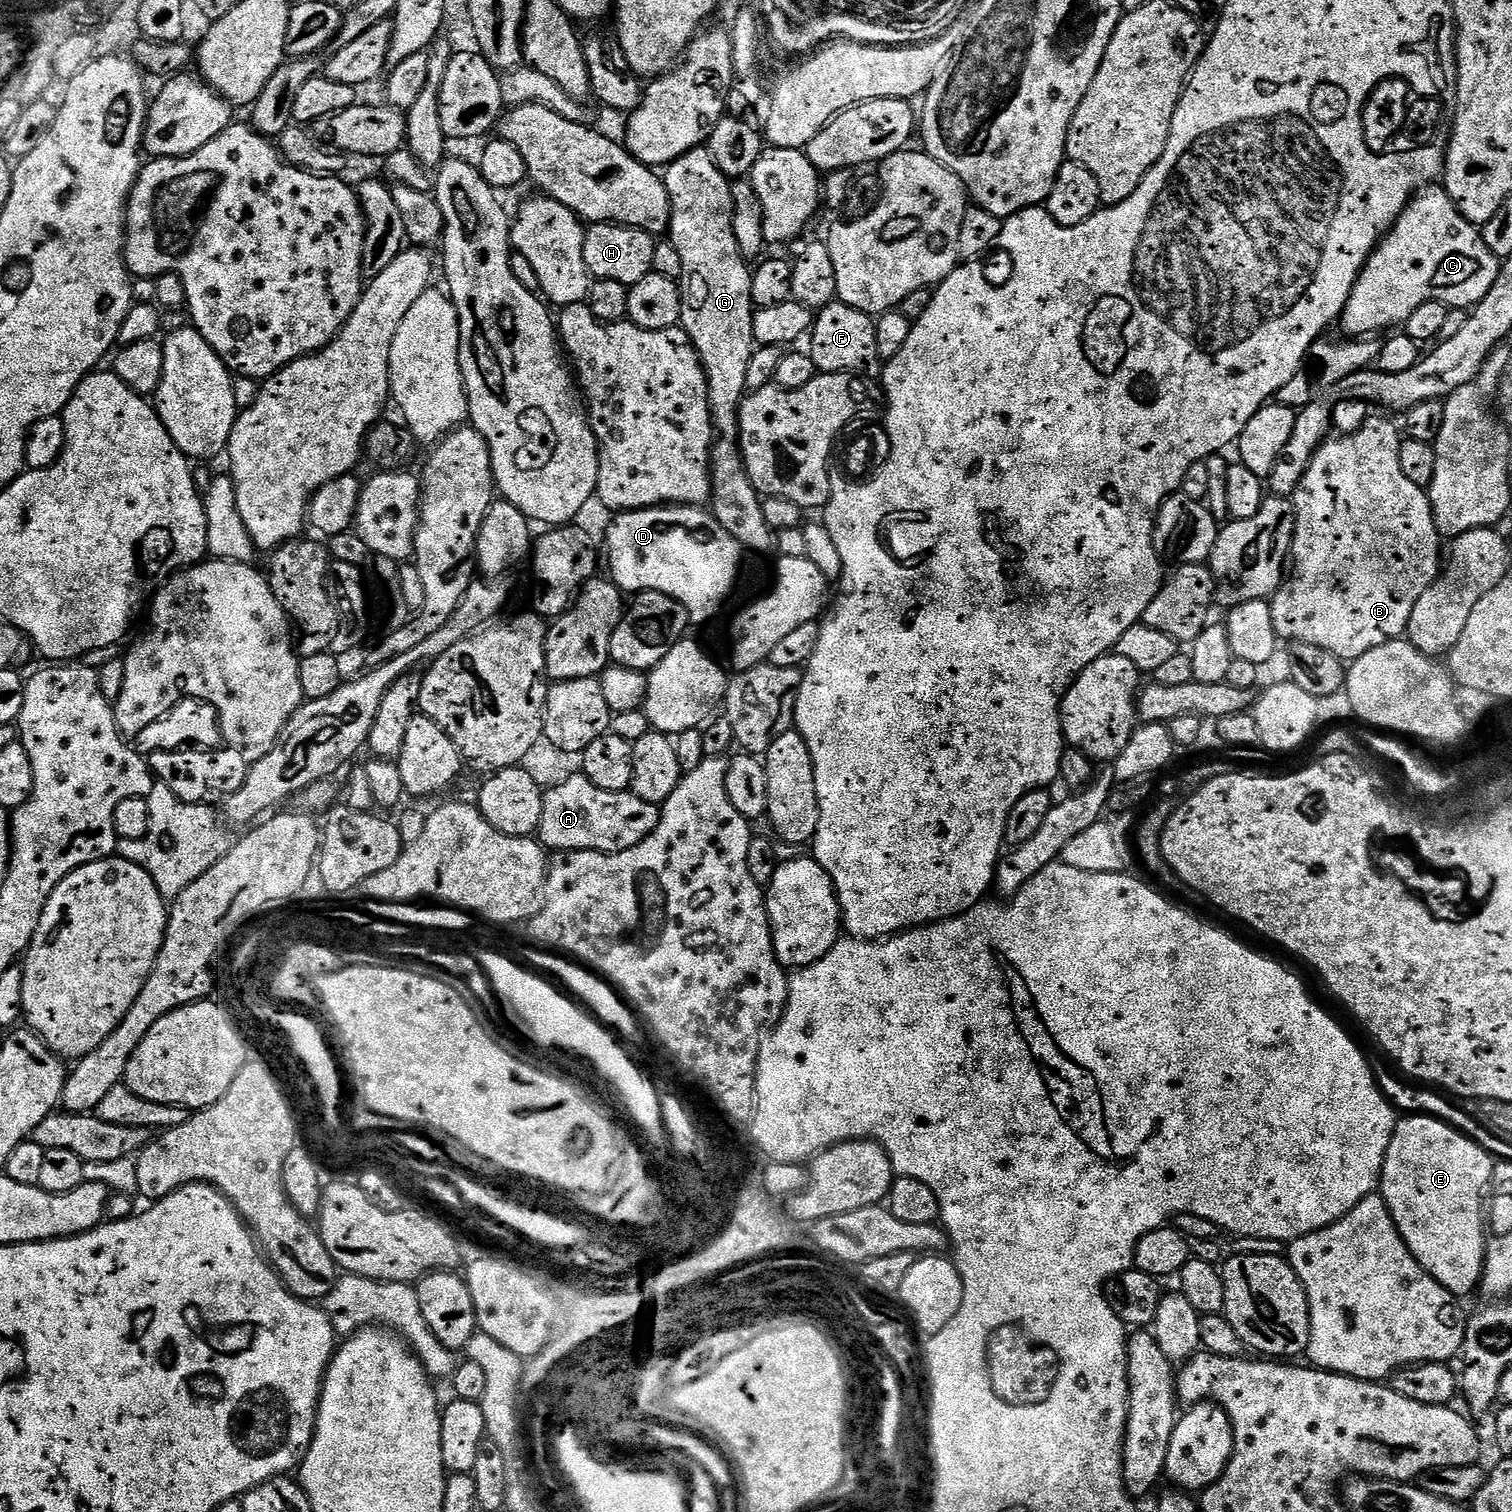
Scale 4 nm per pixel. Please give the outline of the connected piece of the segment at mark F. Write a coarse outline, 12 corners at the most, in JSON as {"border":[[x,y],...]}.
{"border":[[833,302],[810,329],[817,373],[882,372],[876,320]]}

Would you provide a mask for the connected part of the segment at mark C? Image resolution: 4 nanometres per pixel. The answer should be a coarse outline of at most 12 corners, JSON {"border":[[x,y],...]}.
{"border":[[1443,187],[1413,196],[1339,327],[1368,338],[1426,302],[1471,310],[1501,257]]}

